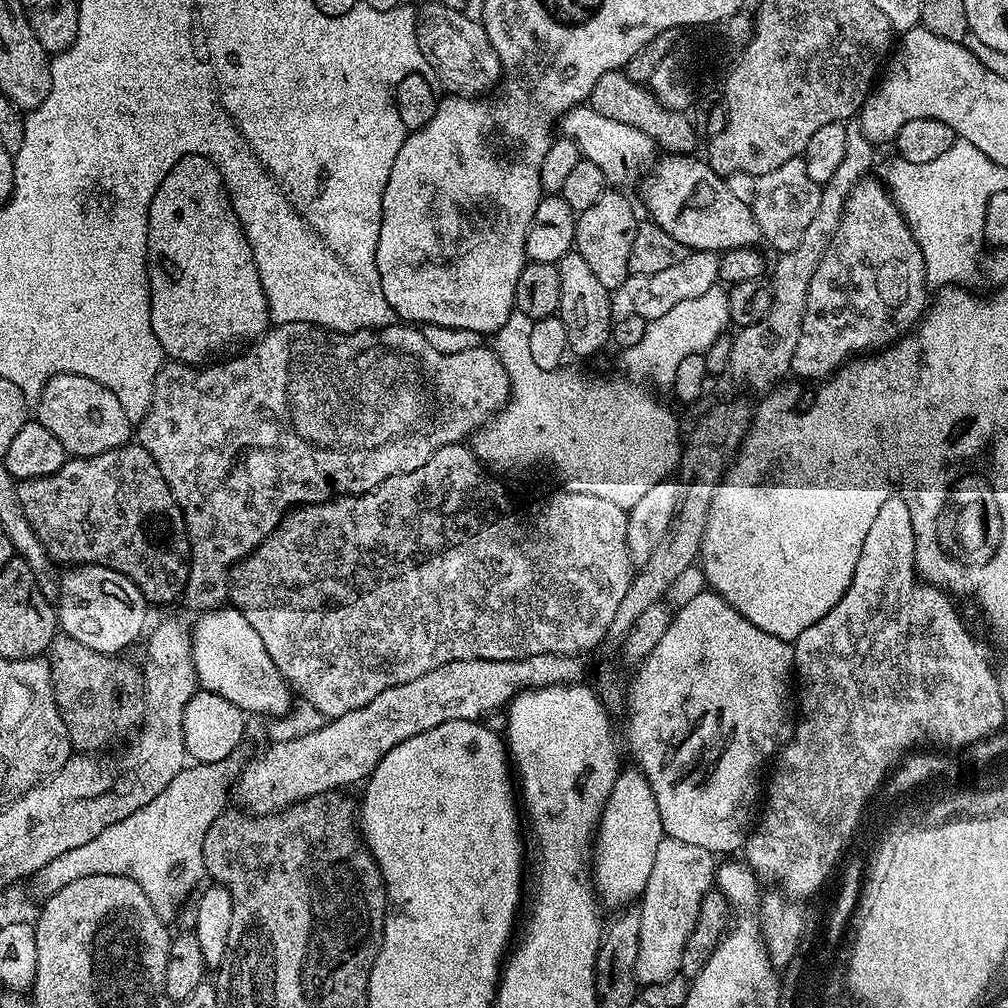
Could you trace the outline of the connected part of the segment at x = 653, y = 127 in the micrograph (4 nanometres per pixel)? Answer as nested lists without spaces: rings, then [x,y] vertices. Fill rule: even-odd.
[[[623,70],[607,72],[598,78],[594,90],[590,90],[586,101],[587,107],[593,108],[602,118],[614,118],[618,122],[626,122],[626,126],[634,126],[649,136],[659,149],[668,154],[692,154],[697,150],[698,133],[695,124],[683,111],[668,108],[652,93],[651,87],[630,82]]]

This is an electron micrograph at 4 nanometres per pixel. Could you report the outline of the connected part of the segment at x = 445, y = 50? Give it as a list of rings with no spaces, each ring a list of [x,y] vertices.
[[[432,2],[432,4],[426,5],[424,9],[422,7],[419,9],[416,37],[420,51],[424,53],[425,61],[429,65],[436,64],[437,70],[444,72],[441,74],[440,80],[448,87],[449,93],[476,98],[481,94],[491,93],[501,83],[500,59],[486,34],[483,23],[479,19],[471,20],[468,14],[464,12],[455,12],[438,2]]]

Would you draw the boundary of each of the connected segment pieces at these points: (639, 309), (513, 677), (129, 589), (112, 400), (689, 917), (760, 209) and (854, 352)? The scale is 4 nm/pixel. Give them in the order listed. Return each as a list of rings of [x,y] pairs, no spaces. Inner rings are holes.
[[[689,251],[682,262],[670,266],[658,274],[649,276],[630,274],[622,286],[613,289],[611,310],[615,319],[622,317],[638,317],[649,321],[662,318],[678,302],[686,302],[698,298],[698,294],[706,294],[706,290],[717,287],[720,280],[720,257],[714,252]]]
[[[538,654],[527,656],[522,660],[459,660],[458,662],[446,662],[446,666],[438,666],[438,670],[430,670],[430,674],[422,674],[422,678],[414,678],[414,682],[402,682],[402,686],[390,686],[390,690],[382,690],[382,694],[378,694],[378,698],[370,698],[370,702],[366,702],[366,706],[358,706],[358,710],[350,710],[350,714],[342,714],[341,716],[331,717],[327,724],[322,726],[320,730],[316,730],[312,734],[305,734],[302,737],[291,738],[290,741],[278,741],[269,743],[265,752],[260,752],[256,757],[249,759],[245,763],[240,772],[239,779],[234,785],[235,795],[240,795],[240,800],[245,804],[243,807],[249,813],[258,816],[269,816],[271,812],[280,812],[284,808],[296,804],[299,800],[305,800],[311,796],[317,796],[323,792],[334,792],[337,790],[348,790],[351,784],[359,785],[361,782],[367,781],[371,777],[373,770],[378,766],[378,762],[382,762],[382,758],[386,754],[390,754],[390,750],[394,750],[394,746],[398,746],[402,742],[406,742],[406,738],[414,738],[414,734],[422,734],[426,730],[434,730],[439,724],[446,722],[454,722],[455,720],[474,720],[479,721],[480,716],[484,716],[487,712],[496,712],[511,704],[514,697],[520,692],[531,692],[533,688],[545,688],[546,686],[554,686],[555,684],[578,684],[585,679],[584,664],[579,655],[563,656],[562,654]]]
[[[78,564],[65,572],[68,573],[59,577],[58,595],[54,600],[61,633],[107,656],[123,653],[123,648],[130,647],[139,638],[140,631],[142,636],[150,605],[130,578],[101,564]]]
[[[60,372],[49,376],[39,400],[34,404],[35,419],[40,421],[58,442],[62,442],[69,457],[106,454],[118,446],[129,443],[134,436],[134,421],[122,410],[122,402],[102,382],[82,378],[82,374]]]
[[[665,835],[664,840],[658,842],[650,882],[646,882],[639,905],[642,934],[638,934],[636,979],[641,985],[666,982],[680,972],[682,950],[698,922],[704,895],[714,888],[714,877],[718,872],[716,860],[710,850],[702,850],[702,846],[690,842],[678,842],[673,836]]]
[[[802,158],[782,162],[778,170],[770,170],[770,174],[757,176],[751,205],[763,243],[776,248],[777,253],[794,250],[794,246],[798,246],[802,239],[802,230],[810,226],[815,212],[818,211],[820,190],[821,185],[816,184],[810,174],[806,174],[806,162]]]
[[[865,178],[859,180],[854,186],[854,190],[850,190],[850,194],[846,198],[846,206],[842,218],[838,222],[838,228],[834,230],[830,246],[826,246],[826,254],[822,254],[822,262],[818,262],[818,270],[814,270],[814,278],[810,282],[810,290],[806,290],[806,310],[802,314],[802,334],[798,338],[798,346],[794,346],[794,358],[790,369],[791,375],[805,376],[808,380],[823,381],[832,375],[836,369],[841,368],[849,360],[859,357],[861,354],[871,353],[873,350],[883,350],[889,344],[896,343],[901,336],[911,333],[916,325],[920,323],[926,309],[930,304],[929,285],[924,278],[924,259],[922,252],[916,242],[914,242],[914,234],[908,228],[907,222],[904,220],[903,214],[898,210],[898,206],[892,201],[892,194],[884,187],[879,179]]]

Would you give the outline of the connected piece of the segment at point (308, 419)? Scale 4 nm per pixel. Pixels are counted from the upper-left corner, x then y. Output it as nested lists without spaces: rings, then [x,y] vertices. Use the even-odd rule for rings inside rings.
[[[278,324],[269,327],[259,340],[223,362],[213,362],[207,366],[168,362],[160,369],[154,382],[152,405],[138,422],[138,443],[148,451],[150,458],[154,458],[158,470],[162,470],[162,478],[166,478],[184,515],[190,559],[183,599],[188,600],[189,606],[196,608],[197,613],[219,608],[229,599],[232,569],[246,559],[292,509],[306,504],[320,504],[337,496],[360,496],[386,482],[386,478],[418,470],[418,466],[422,466],[435,452],[442,450],[442,446],[465,443],[508,403],[512,395],[512,384],[502,362],[491,347],[439,352],[420,333],[423,331],[419,327],[396,327],[392,326],[384,331],[329,332],[326,328],[317,328],[315,324]]]

